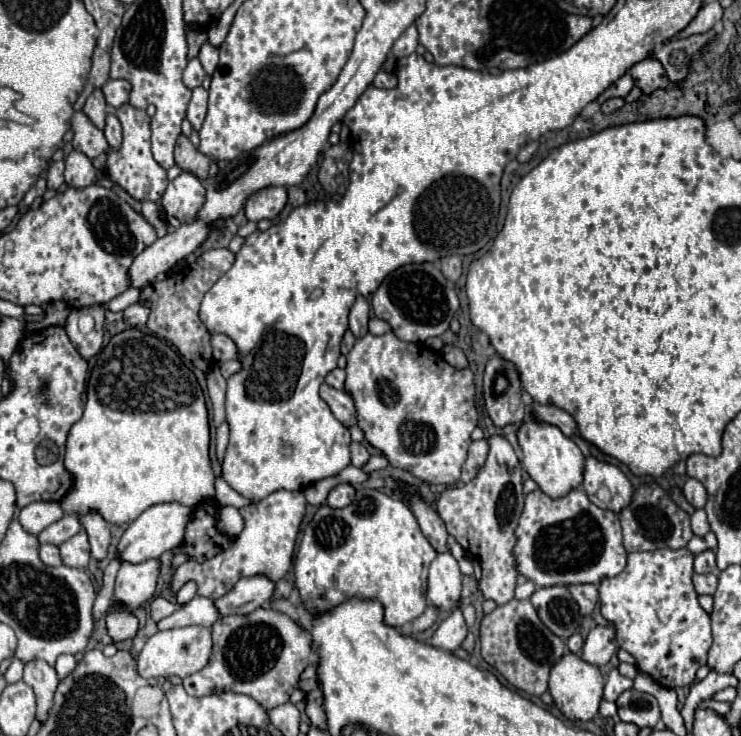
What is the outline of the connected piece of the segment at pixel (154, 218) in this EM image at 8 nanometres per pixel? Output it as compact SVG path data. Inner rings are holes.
M142 201L142 215L146 217L146 221L156 229L158 237L164 237L166 235L166 221L164 221L164 215L160 211L160 207L152 201Z

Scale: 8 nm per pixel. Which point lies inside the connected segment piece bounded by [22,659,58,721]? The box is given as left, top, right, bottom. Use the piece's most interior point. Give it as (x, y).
(40, 676)

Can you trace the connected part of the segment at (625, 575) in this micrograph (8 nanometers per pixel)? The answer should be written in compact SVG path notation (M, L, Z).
M668 547L660 551L636 551L628 555L628 565L620 575L604 579L598 585L600 611L616 627L616 641L620 649L626 649L636 659L642 673L668 689L692 685L698 667L706 665L708 649L712 645L710 615L700 607L698 595L692 587L692 563L694 555L686 547L680 551L672 551Z

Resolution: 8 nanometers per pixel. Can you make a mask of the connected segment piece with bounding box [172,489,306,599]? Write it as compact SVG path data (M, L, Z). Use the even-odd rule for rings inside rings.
M284 489L274 491L260 503L242 507L238 511L244 517L244 531L234 539L232 547L202 563L188 561L188 563L180 565L172 579L174 591L178 591L186 581L196 581L198 595L208 597L208 599L218 599L218 597L226 595L242 577L264 575L270 581L278 581L288 573L288 569L292 565L292 555L294 555L294 545L296 545L296 537L300 531L300 523L306 513L304 493L302 491L284 491Z

